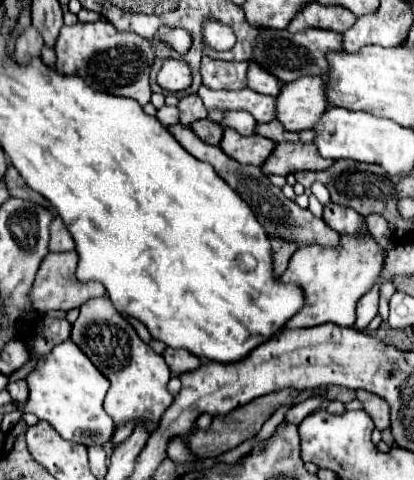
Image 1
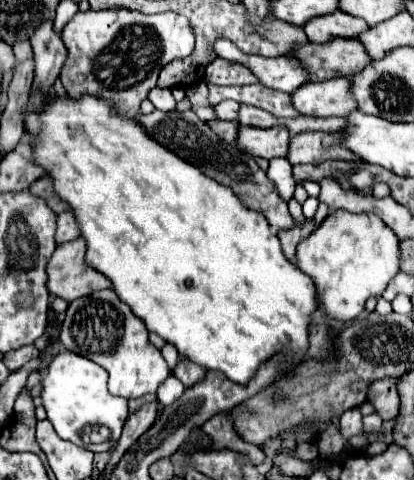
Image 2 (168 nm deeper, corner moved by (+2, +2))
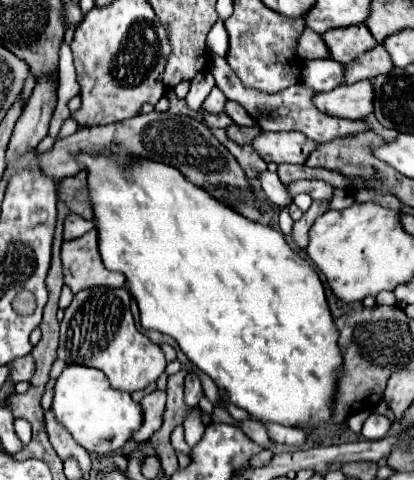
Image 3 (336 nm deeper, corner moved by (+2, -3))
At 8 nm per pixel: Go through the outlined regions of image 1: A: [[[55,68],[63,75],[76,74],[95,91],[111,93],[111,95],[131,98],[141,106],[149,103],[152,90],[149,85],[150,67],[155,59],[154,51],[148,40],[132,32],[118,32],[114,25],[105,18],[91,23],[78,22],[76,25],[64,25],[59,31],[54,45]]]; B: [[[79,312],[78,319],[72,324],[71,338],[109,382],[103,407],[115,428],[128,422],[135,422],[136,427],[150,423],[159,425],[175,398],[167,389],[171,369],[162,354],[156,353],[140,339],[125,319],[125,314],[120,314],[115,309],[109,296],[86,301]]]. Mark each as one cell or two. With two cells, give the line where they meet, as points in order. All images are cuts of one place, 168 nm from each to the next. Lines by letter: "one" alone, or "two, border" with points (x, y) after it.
A: one
B: one

